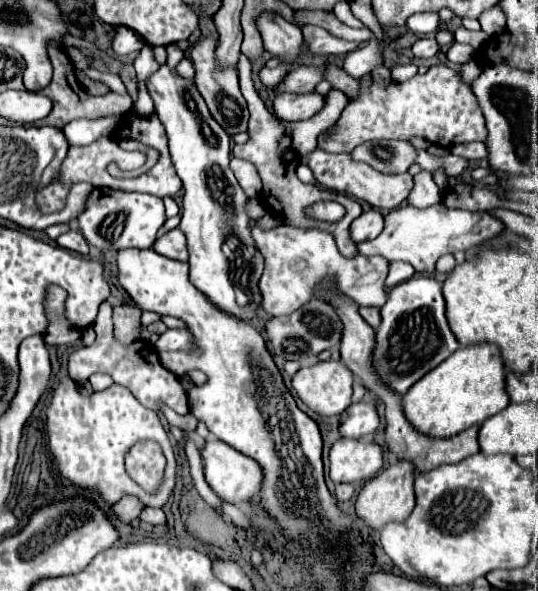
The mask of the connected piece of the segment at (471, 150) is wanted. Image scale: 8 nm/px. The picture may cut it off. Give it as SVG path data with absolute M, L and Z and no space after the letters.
M462 143L462 145L454 145L450 151L454 155L466 157L470 161L480 161L480 159L488 157L488 149L484 143Z

